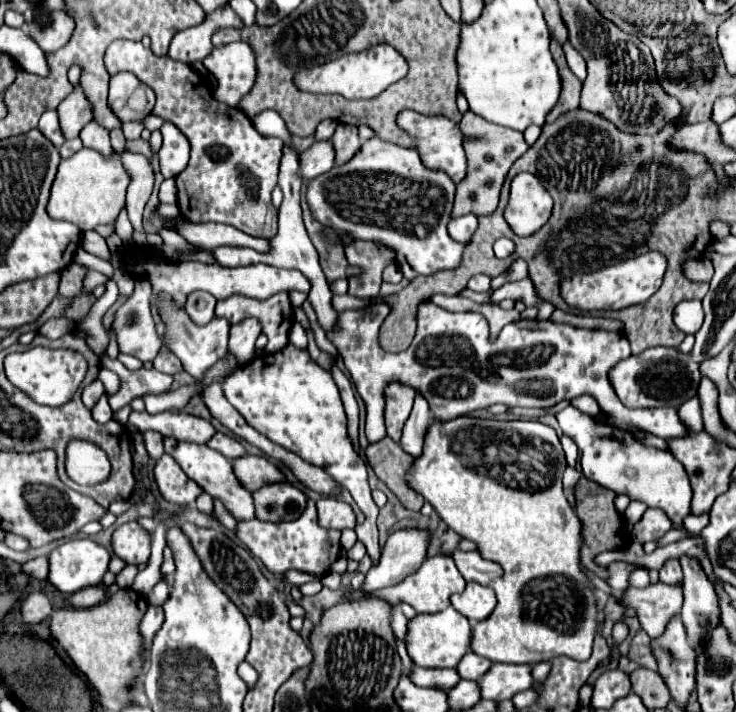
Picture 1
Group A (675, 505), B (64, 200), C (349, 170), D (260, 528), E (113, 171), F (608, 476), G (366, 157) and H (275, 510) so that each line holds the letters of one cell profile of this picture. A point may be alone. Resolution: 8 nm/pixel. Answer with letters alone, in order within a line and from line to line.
A F
B E
C G
D
H

